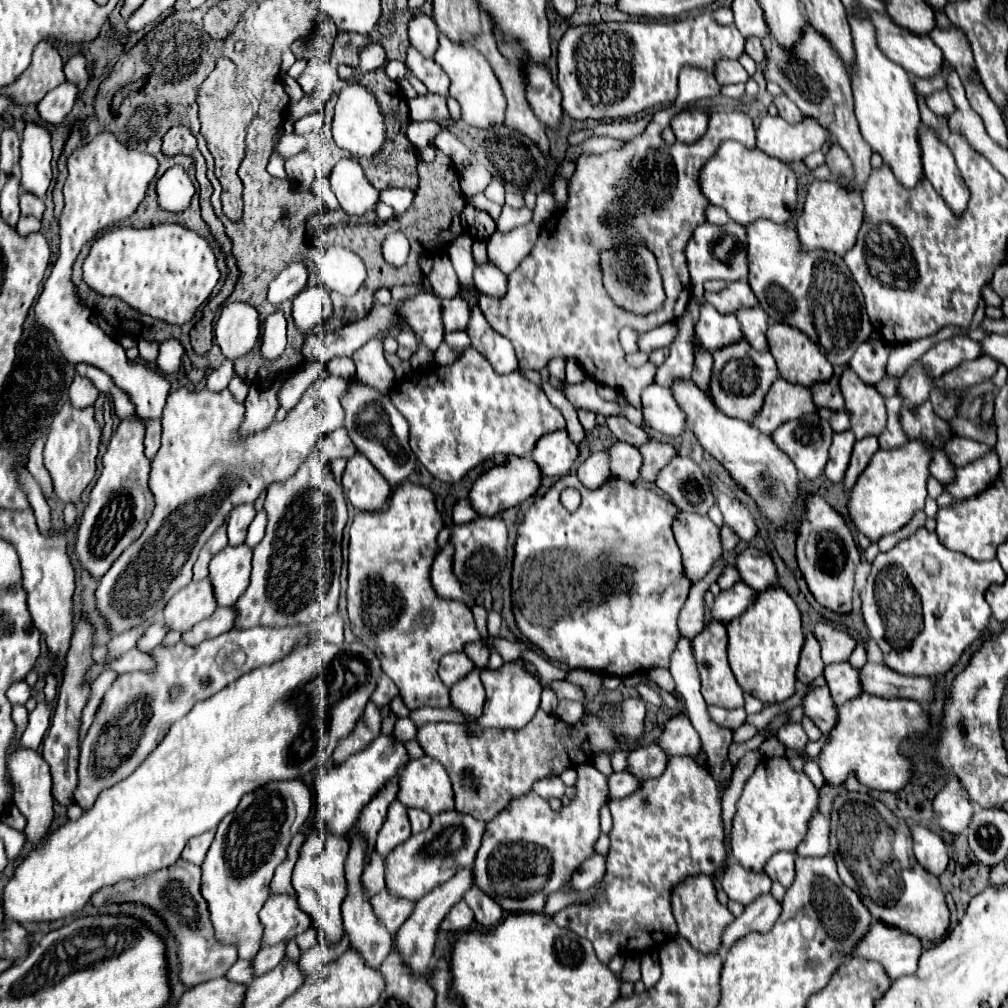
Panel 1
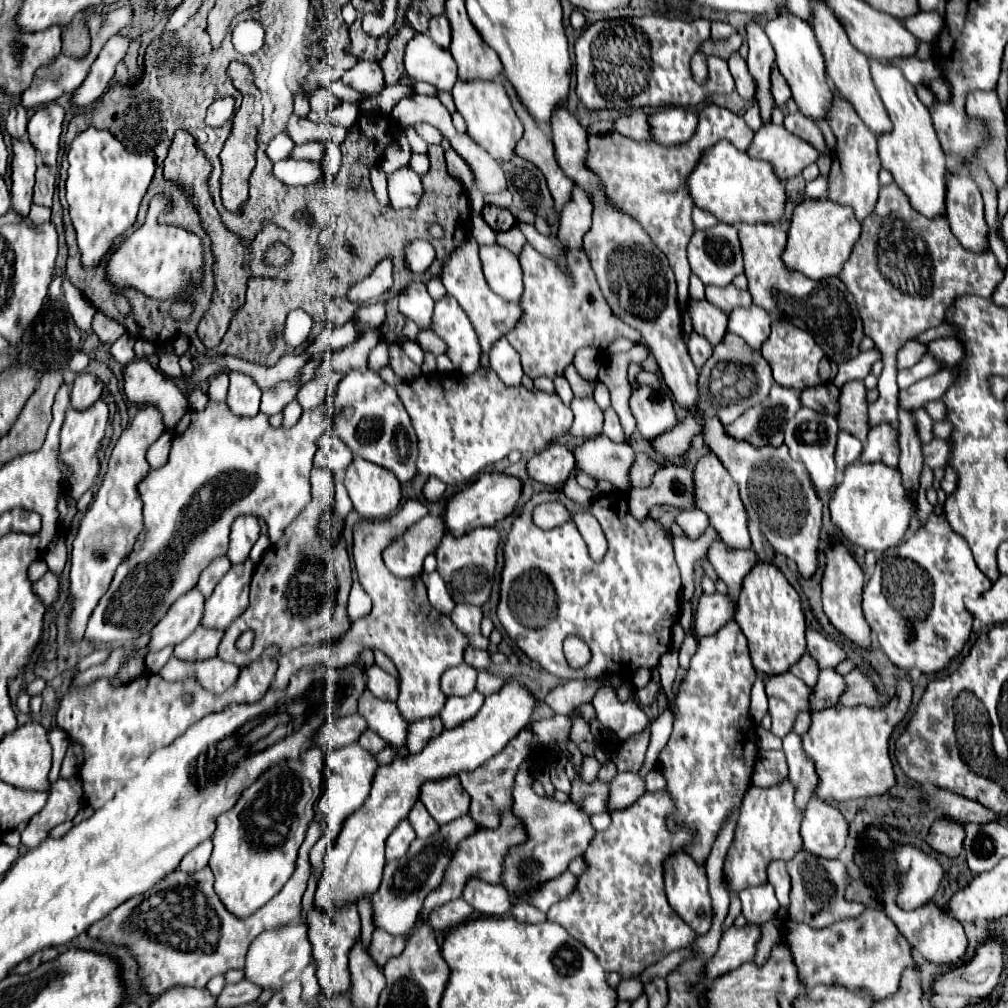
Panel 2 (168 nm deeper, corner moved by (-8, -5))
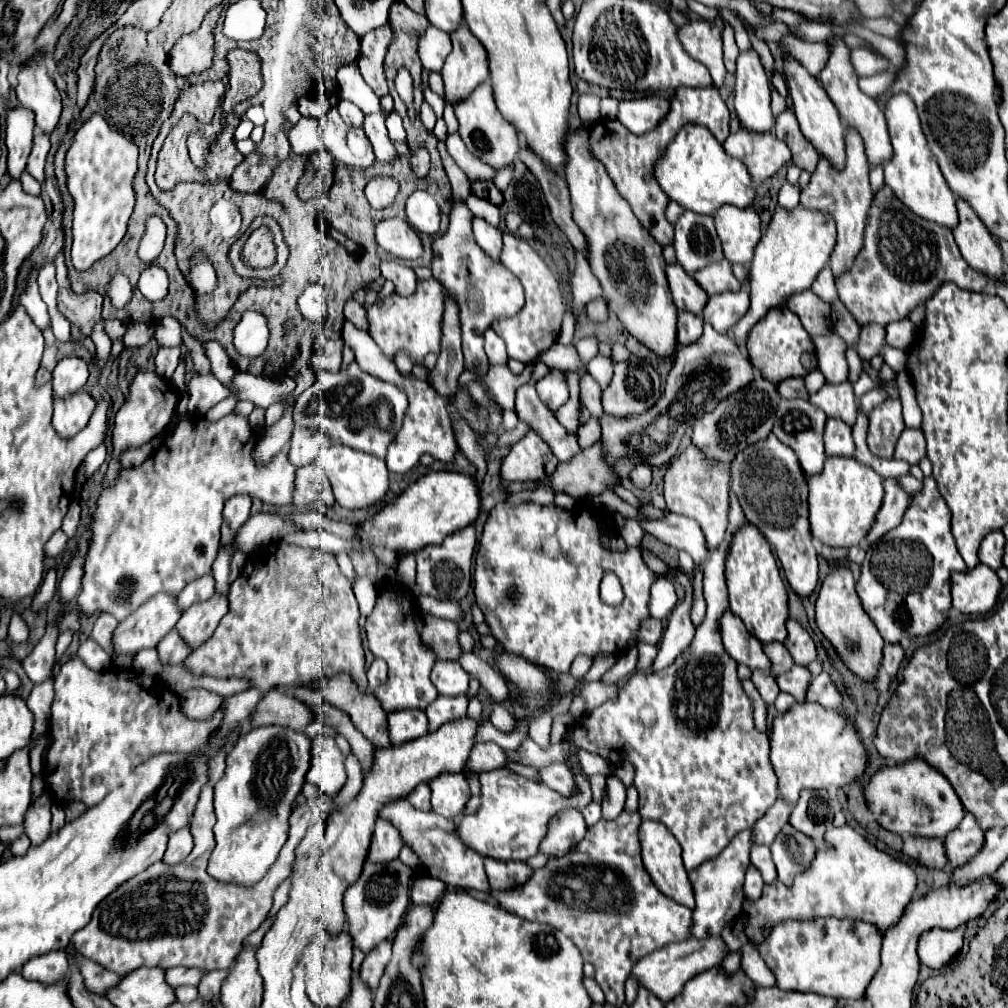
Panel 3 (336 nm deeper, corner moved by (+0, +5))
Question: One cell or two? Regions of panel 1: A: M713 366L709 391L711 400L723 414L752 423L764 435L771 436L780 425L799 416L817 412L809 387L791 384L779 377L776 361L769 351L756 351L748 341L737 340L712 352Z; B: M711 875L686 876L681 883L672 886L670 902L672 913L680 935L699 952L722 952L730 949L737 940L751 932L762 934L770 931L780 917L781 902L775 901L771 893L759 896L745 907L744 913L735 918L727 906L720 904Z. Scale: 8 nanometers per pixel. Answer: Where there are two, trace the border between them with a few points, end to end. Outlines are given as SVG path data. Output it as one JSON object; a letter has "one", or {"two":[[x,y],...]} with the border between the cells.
{"A":{"two":[[778,376],[763,395],[761,406],[750,420],[751,422]]},"B":{"two":[[735,919],[723,930],[720,938],[720,948],[722,950]]}}

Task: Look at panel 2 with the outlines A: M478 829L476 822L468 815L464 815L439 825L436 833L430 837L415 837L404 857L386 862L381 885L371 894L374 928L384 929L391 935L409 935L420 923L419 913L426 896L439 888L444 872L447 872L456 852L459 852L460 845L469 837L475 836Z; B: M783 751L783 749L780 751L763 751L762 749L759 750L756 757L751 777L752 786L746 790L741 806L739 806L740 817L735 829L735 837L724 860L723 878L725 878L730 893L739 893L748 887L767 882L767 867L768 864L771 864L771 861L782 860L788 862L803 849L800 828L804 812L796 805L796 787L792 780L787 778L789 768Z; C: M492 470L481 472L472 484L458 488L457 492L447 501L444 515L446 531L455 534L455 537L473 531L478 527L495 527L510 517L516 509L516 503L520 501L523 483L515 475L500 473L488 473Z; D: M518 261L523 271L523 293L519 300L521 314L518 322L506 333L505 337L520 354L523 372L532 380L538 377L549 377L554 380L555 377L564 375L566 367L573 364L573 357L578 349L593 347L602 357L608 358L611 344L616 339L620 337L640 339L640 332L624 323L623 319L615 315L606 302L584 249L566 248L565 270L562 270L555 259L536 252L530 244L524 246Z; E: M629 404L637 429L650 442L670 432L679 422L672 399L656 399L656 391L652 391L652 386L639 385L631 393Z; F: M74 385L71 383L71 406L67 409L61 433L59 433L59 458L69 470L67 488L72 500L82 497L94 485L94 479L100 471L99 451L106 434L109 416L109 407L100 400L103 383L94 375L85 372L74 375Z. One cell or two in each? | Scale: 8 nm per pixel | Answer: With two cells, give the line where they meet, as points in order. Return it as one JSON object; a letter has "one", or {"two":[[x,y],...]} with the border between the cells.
{"A":"one","B":{"two":[[786,778],[770,786],[752,786]]},"C":"one","D":"one","E":"one","F":{"two":[[99,400],[88,408],[79,409],[71,407]]}}

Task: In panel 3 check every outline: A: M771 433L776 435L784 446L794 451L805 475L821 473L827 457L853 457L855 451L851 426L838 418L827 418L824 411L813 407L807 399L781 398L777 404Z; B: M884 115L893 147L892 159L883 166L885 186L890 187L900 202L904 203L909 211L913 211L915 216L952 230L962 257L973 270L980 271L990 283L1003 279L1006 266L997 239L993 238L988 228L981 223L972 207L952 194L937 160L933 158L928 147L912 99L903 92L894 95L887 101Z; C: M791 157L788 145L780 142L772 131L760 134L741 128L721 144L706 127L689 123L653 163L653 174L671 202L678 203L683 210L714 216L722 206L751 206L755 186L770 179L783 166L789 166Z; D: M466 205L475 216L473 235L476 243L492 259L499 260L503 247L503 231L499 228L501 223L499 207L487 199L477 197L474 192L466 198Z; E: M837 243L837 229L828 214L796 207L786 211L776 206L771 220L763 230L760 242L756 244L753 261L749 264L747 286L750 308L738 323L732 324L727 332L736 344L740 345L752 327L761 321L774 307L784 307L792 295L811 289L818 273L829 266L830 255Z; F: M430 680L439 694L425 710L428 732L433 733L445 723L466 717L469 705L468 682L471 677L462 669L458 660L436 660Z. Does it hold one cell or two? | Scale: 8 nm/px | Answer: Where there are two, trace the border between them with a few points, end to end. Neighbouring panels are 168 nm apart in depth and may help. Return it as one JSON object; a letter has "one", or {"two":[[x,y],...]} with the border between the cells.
{"A":{"two":[[827,418],[821,436],[824,453],[827,456]]},"B":{"two":[[957,198],[958,222],[952,230]]},"C":{"two":[[723,144],[723,149],[744,165],[754,186]]},"D":{"two":[[475,217],[483,217],[498,227]]},"E":"one","F":{"two":[[466,694],[461,693],[453,696],[439,695]]}}

